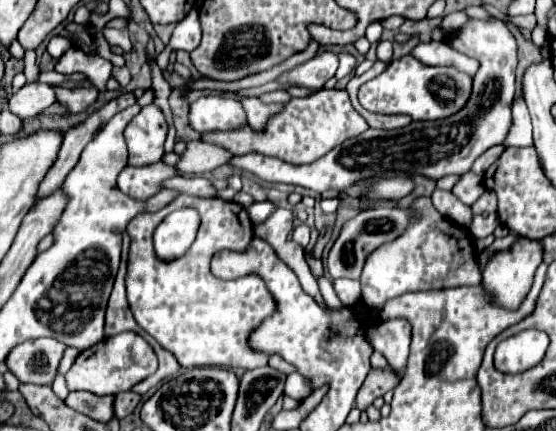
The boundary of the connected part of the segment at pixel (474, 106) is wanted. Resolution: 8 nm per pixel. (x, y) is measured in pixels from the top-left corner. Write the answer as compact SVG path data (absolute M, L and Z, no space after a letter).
M467 19L467 23L461 25L459 35L449 39L449 47L481 63L473 77L471 95L457 113L437 121L413 121L407 127L393 131L367 129L363 135L343 141L339 147L331 149L323 159L311 165L287 165L281 159L263 157L261 153L233 155L229 165L249 171L265 181L299 185L315 193L323 193L327 189L343 193L357 181L385 173L423 175L429 179L467 173L481 153L505 141L513 125L511 101L516 92L517 42L501 19Z

